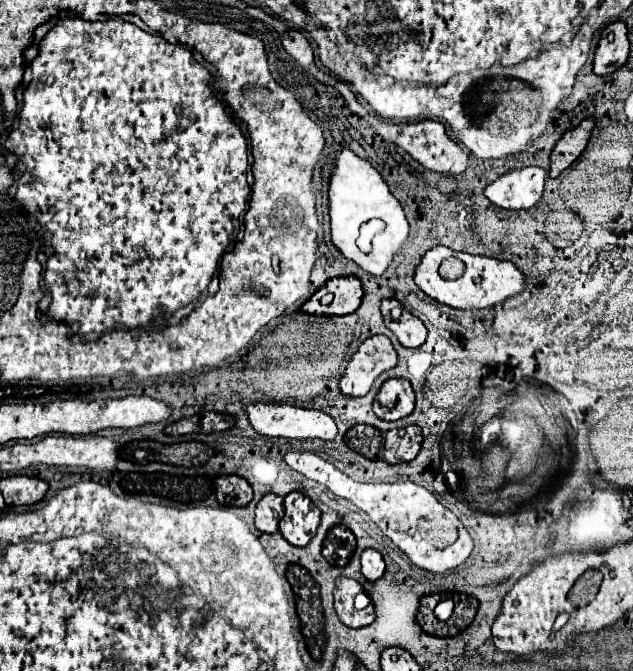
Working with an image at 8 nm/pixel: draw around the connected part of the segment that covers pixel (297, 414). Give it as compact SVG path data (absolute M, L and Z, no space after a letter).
M250 404L246 412L254 430L264 436L334 440L338 434L334 418L320 410L290 404Z

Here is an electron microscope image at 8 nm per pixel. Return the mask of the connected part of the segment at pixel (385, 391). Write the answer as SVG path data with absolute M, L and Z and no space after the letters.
M392 378L382 384L374 398L374 412L382 420L400 420L414 410L414 392L408 380Z

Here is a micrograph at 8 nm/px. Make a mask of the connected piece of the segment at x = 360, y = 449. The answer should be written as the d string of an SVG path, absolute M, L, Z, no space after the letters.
M358 424L358 426L352 426L346 436L344 436L346 444L350 448L354 448L358 454L362 454L364 458L370 458L370 460L376 460L380 456L380 446L382 446L382 432L376 430L374 426L364 426L364 424Z

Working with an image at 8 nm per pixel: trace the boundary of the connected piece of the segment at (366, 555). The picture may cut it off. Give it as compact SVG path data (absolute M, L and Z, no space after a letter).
M364 550L362 552L362 574L366 580L374 582L376 578L380 578L384 574L384 560L382 560L382 554L378 550Z

